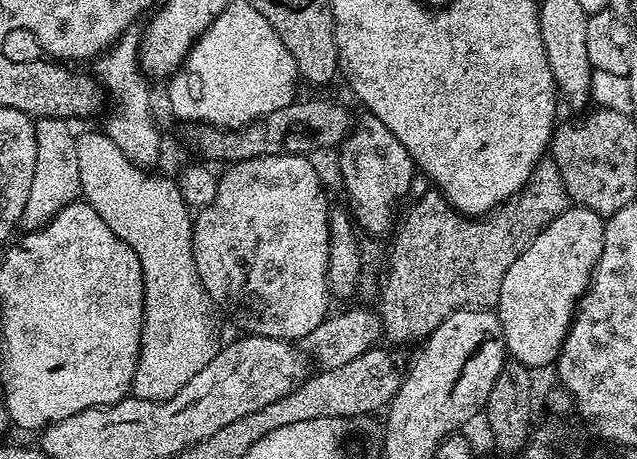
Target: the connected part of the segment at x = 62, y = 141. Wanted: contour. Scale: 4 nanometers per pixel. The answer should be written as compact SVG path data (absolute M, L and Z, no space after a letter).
M38 118L34 120L36 130L36 170L32 173L32 190L28 194L28 206L24 206L23 233L40 230L64 206L75 203L82 196L80 186L80 165L76 159L78 136L70 129L71 125L60 118Z

